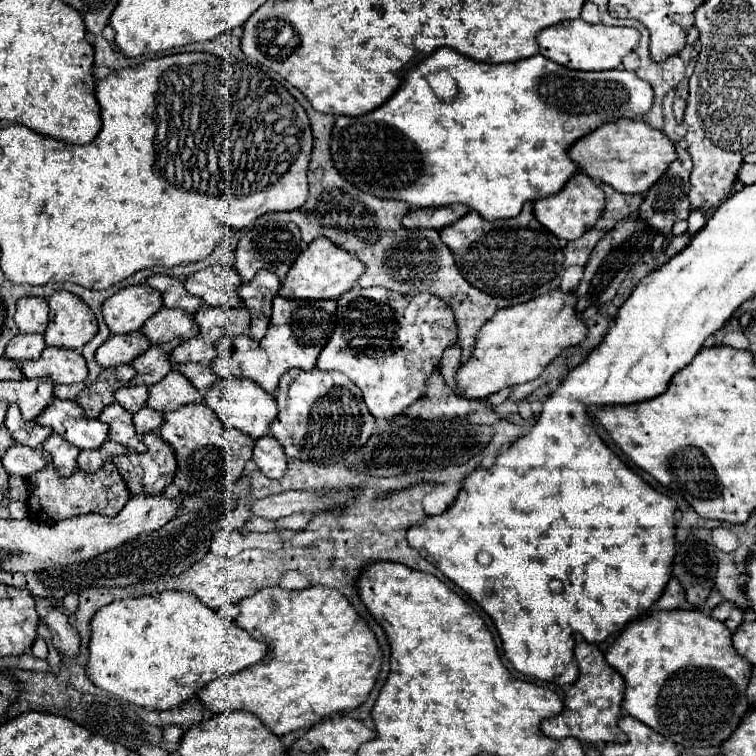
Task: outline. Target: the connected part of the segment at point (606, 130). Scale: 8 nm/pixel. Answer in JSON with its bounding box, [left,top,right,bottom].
[569,119,677,193]

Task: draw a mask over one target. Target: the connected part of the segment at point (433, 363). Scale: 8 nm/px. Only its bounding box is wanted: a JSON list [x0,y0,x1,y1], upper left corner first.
[317,287,457,419]

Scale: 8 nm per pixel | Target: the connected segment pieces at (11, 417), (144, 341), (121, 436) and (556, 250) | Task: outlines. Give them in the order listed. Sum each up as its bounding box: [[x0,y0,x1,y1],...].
[[5,403,53,447],[95,331,151,369],[99,403,147,453],[441,203,563,297]]

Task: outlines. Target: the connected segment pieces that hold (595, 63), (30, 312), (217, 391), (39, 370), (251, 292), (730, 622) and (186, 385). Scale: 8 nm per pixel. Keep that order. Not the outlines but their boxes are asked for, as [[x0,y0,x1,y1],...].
[[537,19,641,71],[15,297,49,333],[205,379,277,439],[21,347,87,383],[239,271,281,339],[711,601,743,633],[147,371,203,413]]

